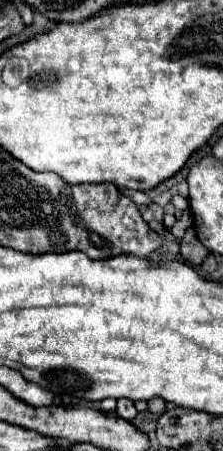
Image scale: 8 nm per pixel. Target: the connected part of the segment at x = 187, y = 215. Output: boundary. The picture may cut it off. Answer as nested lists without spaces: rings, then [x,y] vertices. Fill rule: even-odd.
[[[190,210],[184,211],[182,217],[168,230],[178,239],[182,239],[189,229],[194,229]]]

